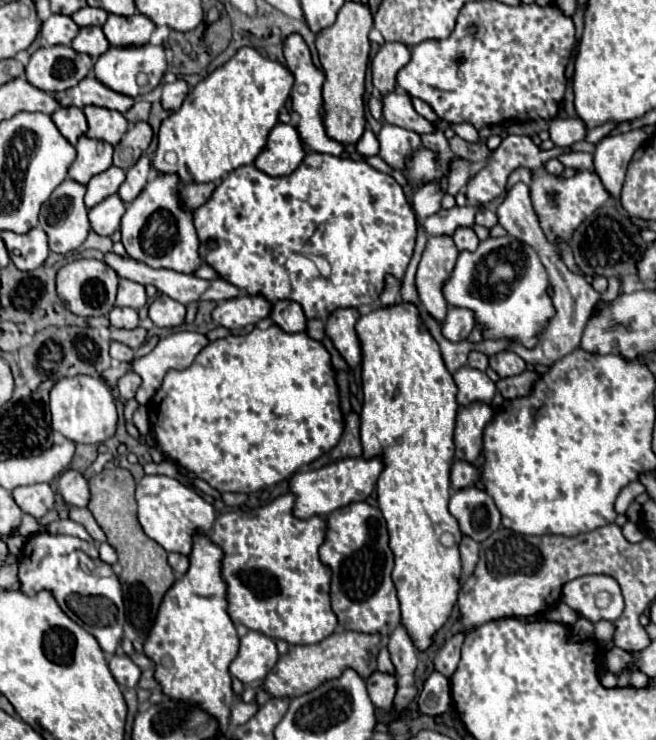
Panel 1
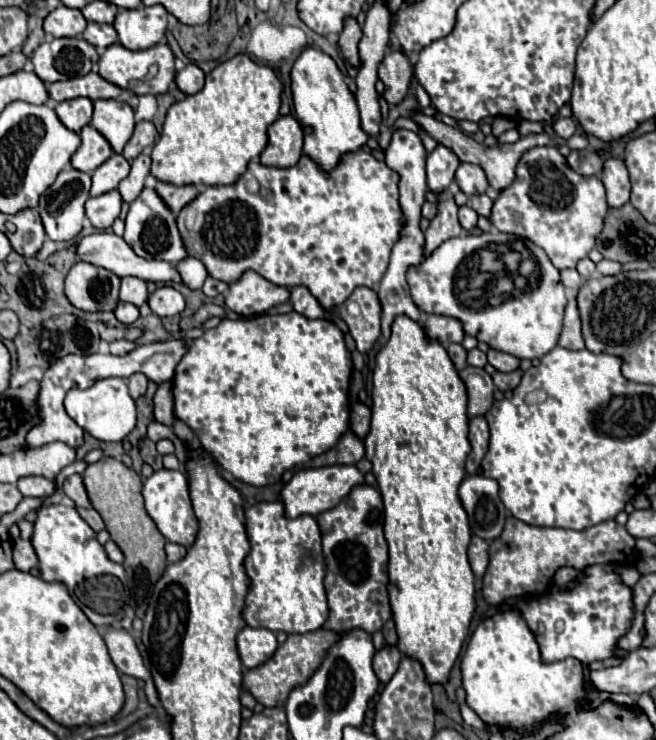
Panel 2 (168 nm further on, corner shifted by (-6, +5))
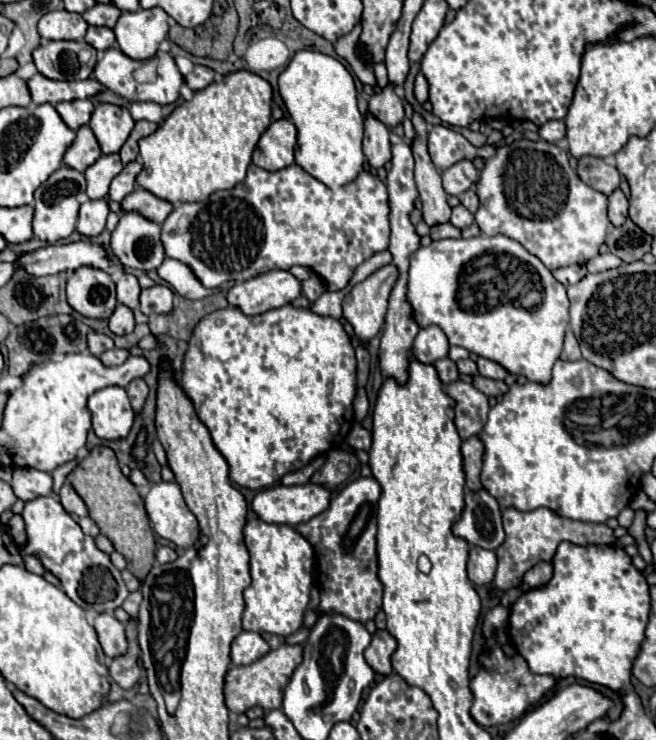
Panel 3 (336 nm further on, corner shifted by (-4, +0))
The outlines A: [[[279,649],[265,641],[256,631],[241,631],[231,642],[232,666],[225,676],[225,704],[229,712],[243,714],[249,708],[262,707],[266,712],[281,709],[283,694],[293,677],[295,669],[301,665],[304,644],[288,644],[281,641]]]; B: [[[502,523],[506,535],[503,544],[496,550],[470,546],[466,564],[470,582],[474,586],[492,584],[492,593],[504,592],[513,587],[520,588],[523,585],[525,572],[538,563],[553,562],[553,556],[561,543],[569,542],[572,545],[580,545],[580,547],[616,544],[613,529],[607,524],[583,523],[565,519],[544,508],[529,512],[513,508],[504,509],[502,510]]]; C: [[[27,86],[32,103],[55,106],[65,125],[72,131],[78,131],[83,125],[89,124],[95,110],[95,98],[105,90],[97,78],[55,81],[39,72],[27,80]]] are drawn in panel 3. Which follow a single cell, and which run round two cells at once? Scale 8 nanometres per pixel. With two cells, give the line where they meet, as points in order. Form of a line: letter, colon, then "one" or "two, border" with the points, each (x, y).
A: two, border (271, 647), (257, 660), (248, 664), (232, 666)
B: two, border (495, 550), (496, 566), (492, 583)
C: two, border (94, 101), (90, 98), (75, 98), (73, 100), (62, 100), (56, 106)

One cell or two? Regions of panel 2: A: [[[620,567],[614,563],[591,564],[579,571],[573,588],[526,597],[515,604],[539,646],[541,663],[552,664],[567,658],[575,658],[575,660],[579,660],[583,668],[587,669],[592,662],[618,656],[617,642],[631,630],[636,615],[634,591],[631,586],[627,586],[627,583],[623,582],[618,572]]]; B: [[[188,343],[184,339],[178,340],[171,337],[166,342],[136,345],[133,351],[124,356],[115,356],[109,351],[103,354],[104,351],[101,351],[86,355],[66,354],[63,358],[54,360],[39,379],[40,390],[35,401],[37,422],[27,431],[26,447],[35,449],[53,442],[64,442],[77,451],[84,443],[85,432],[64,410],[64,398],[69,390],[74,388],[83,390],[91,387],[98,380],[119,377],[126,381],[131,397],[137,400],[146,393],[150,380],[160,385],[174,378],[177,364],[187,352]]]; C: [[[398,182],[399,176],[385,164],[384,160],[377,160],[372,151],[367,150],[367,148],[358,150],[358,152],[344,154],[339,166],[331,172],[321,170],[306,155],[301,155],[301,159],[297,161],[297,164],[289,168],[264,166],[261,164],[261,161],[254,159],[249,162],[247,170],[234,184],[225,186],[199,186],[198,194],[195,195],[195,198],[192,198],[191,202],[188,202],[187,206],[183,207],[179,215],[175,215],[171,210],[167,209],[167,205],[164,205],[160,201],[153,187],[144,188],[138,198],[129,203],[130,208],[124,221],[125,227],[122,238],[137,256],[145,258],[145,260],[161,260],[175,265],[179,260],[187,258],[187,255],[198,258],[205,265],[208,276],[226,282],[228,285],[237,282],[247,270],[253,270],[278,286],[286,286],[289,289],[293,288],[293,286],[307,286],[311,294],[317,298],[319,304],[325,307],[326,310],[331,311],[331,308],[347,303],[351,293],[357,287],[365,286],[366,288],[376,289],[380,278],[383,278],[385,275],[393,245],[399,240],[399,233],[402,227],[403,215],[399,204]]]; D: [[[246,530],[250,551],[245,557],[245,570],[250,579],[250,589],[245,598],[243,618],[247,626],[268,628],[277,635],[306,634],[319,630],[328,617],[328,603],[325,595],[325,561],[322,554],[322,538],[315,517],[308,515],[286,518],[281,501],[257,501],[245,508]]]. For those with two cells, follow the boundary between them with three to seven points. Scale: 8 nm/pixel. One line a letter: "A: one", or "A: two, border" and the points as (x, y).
A: one
B: two, border (125, 380), (132, 373), (139, 372), (149, 381)
C: two, border (176, 215), (176, 228), (182, 239), (183, 248), (188, 254)
D: one

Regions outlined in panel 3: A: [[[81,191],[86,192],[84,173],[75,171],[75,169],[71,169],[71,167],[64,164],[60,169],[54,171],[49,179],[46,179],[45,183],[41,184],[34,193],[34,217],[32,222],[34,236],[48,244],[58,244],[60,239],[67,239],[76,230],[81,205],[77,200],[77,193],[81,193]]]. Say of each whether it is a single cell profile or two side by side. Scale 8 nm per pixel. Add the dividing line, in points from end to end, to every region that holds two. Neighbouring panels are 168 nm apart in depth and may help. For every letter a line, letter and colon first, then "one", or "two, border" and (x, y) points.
A: one

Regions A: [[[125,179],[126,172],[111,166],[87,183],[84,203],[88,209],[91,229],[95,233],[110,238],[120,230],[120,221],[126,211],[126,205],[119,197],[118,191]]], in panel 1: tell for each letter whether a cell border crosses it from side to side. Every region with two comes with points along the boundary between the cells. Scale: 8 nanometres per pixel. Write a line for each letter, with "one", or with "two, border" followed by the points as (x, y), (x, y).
A: two, border (117, 194), (111, 194), (88, 209)

